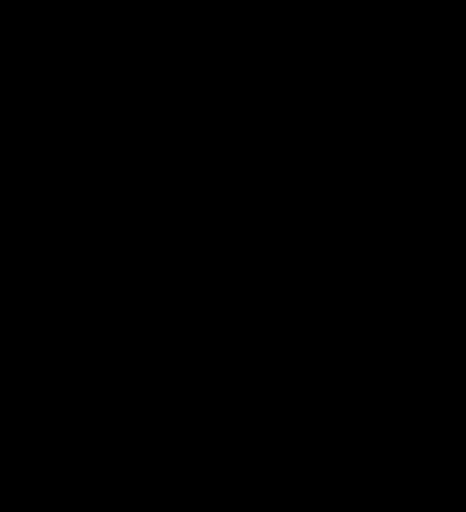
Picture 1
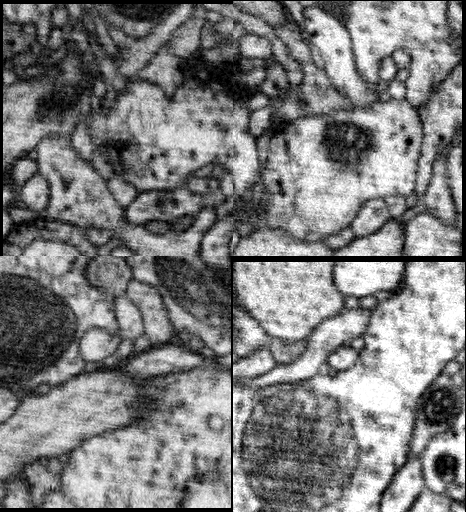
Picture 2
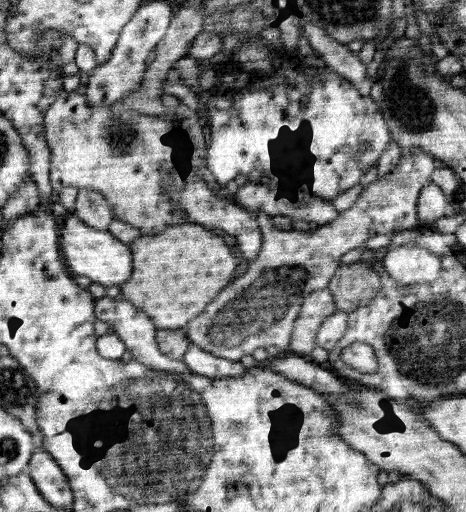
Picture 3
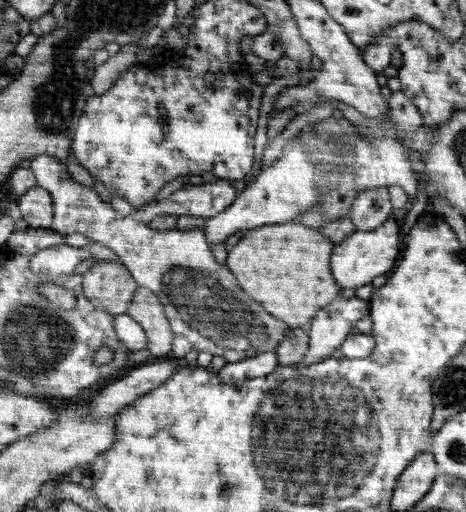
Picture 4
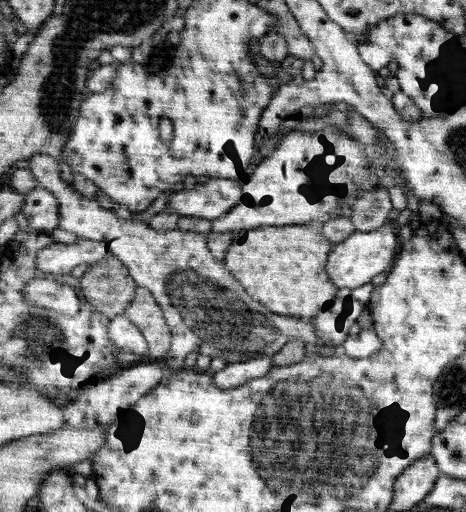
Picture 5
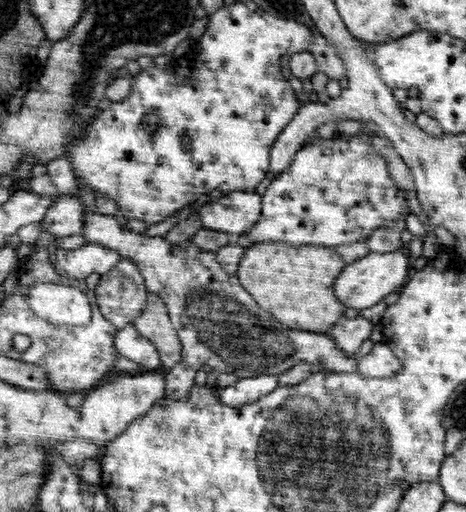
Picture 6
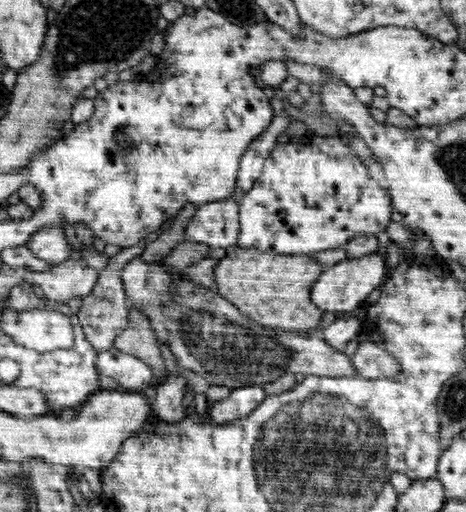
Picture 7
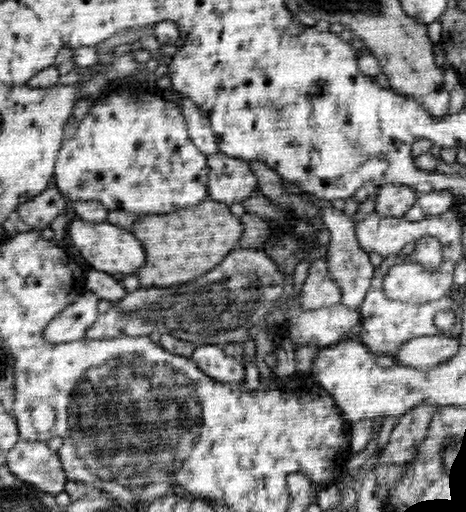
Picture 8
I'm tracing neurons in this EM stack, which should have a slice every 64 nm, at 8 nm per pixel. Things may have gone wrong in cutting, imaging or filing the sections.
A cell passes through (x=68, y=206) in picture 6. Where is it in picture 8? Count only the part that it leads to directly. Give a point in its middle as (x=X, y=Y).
(x=393, y=200)

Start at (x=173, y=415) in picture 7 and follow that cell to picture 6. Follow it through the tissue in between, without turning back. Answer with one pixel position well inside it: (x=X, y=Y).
(x=223, y=328)

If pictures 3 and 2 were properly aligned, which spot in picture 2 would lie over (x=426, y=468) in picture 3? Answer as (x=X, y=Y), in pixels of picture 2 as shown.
(x=23, y=452)

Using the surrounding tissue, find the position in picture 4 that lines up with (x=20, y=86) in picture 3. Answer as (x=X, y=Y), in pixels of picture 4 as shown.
(x=445, y=86)

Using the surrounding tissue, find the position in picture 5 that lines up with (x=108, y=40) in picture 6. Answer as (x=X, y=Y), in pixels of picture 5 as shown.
(x=83, y=32)

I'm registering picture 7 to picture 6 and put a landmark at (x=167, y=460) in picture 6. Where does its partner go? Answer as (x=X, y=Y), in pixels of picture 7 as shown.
(x=163, y=475)

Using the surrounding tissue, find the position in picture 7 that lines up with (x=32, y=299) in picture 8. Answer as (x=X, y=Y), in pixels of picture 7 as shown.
(x=420, y=337)

